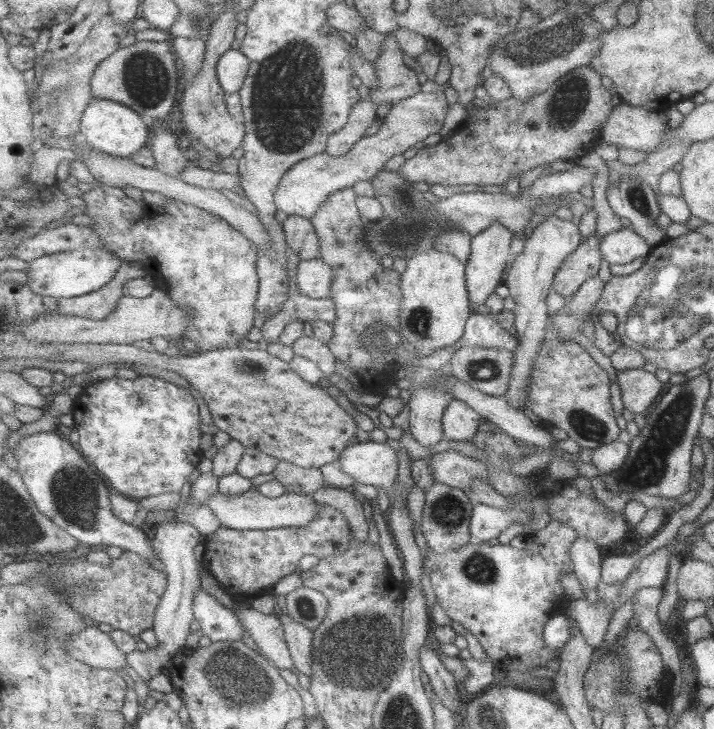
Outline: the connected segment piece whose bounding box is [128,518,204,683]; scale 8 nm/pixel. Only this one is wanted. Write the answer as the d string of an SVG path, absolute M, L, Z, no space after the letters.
M181 518L167 521L157 519L160 525L155 539L152 541L157 556L163 562L169 576L169 587L160 604L153 630L158 636L160 645L157 649L148 651L136 650L128 655L130 664L146 683L156 674L162 673L162 668L168 668L173 662L178 650L188 644L190 634L194 633L193 624L197 620L195 615L195 598L202 588L202 574L200 561L196 560L196 548L203 543L204 533L196 526L190 526Z

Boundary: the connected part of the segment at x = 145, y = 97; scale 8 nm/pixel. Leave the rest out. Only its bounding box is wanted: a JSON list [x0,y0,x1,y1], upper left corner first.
[93,41,184,125]

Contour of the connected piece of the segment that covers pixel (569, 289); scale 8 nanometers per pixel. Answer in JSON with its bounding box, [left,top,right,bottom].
[553,235,603,298]

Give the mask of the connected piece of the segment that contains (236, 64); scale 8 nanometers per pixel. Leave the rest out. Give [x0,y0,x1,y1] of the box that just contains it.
[219,46,251,95]

